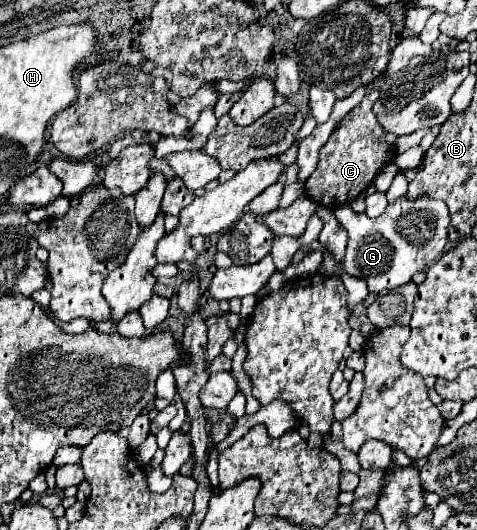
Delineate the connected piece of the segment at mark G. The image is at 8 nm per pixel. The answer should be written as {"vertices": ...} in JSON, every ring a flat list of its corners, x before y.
{"vertices":[[428,194,416,200,408,200,406,196,402,196,388,204,378,218,356,214,348,204,338,206,334,214,338,222,348,230,344,272,356,278,364,278,372,294,410,282,416,272,424,270,442,256,448,242,448,206]]}

